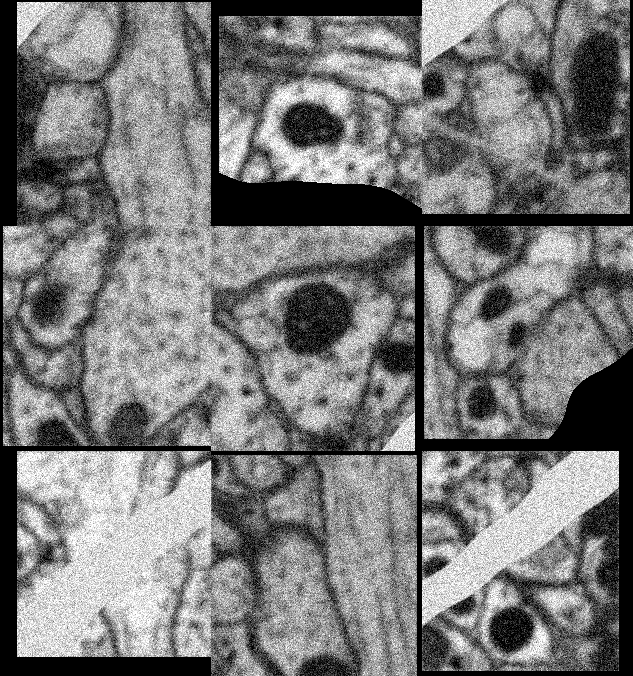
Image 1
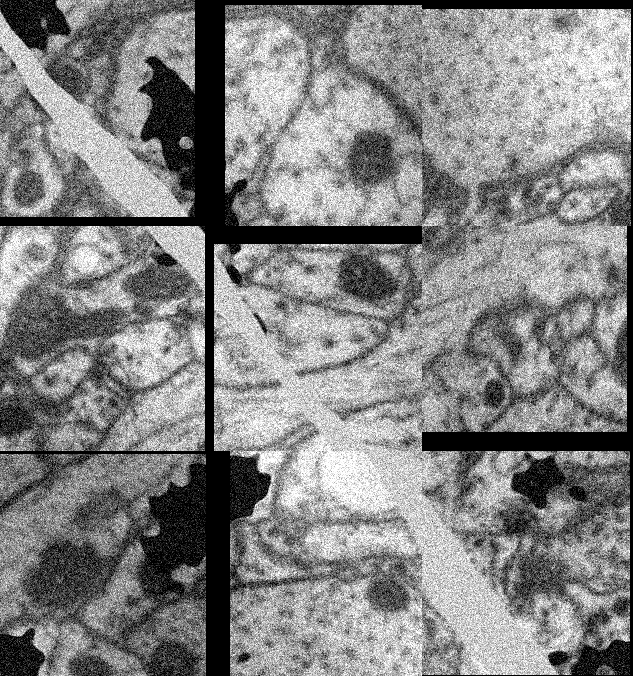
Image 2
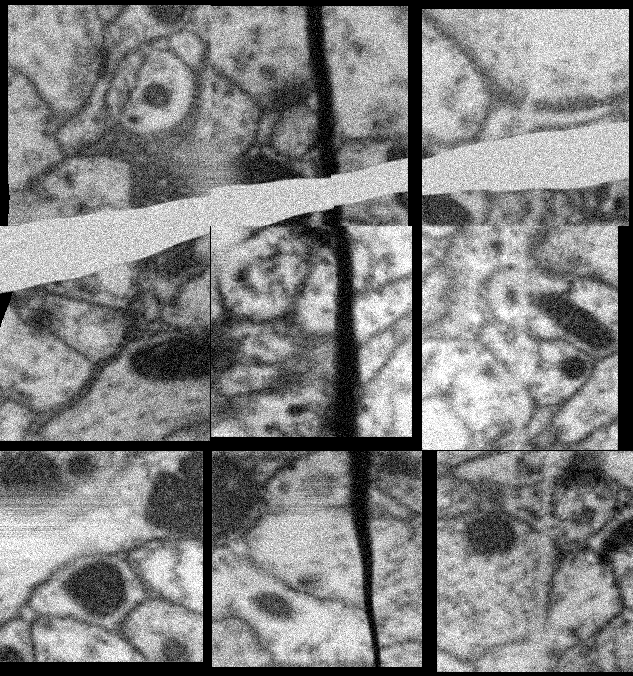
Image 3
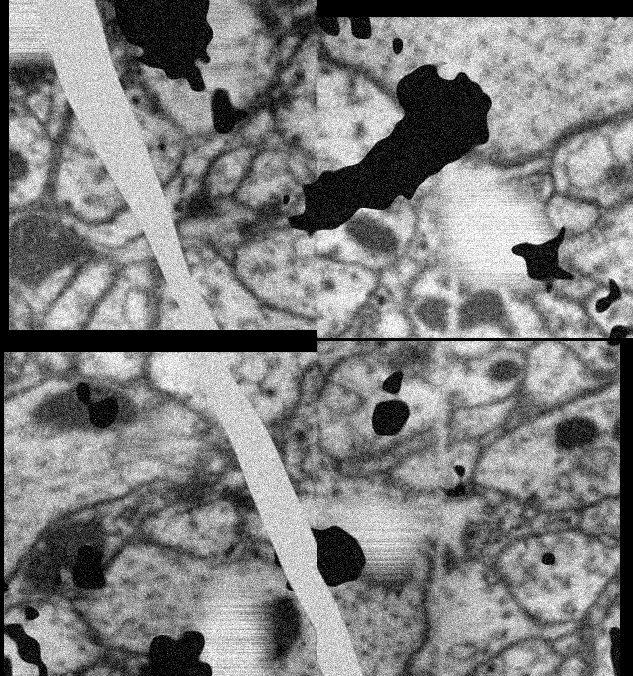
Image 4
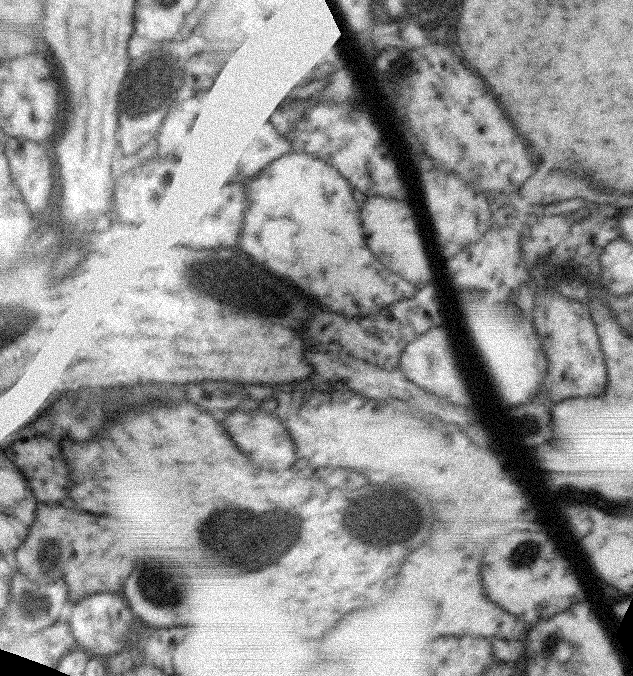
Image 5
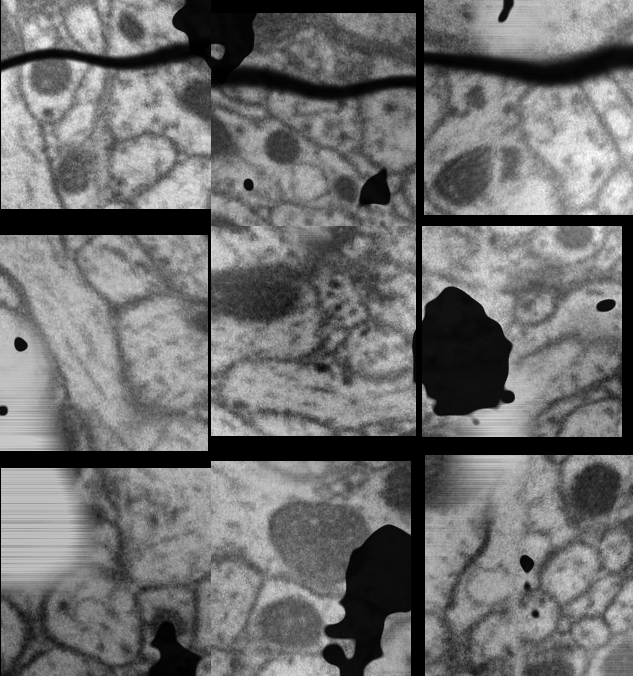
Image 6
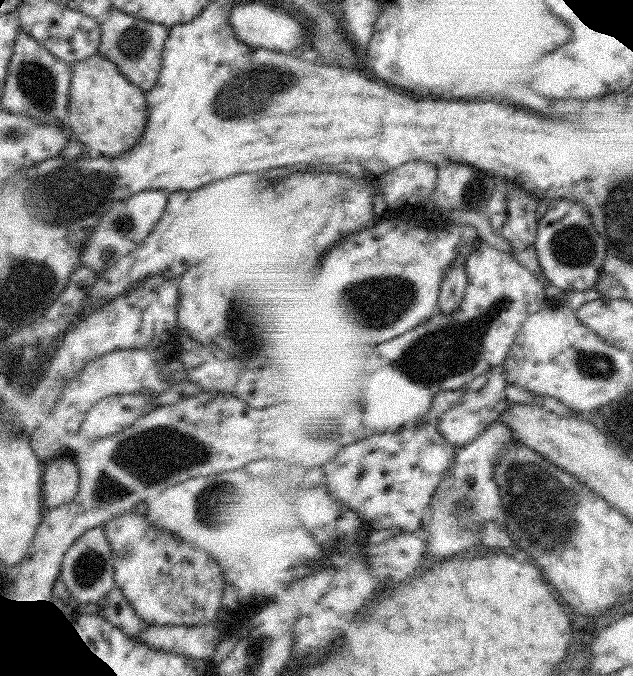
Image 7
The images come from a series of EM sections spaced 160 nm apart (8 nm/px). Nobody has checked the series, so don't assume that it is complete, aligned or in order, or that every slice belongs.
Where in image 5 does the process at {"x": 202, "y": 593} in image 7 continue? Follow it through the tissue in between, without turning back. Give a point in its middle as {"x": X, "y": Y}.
{"x": 570, "y": 334}

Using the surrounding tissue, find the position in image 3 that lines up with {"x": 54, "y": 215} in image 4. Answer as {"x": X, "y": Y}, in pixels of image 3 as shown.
{"x": 186, "y": 146}

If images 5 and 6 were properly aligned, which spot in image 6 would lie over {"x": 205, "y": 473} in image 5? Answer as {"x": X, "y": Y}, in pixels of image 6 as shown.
{"x": 252, "y": 494}

